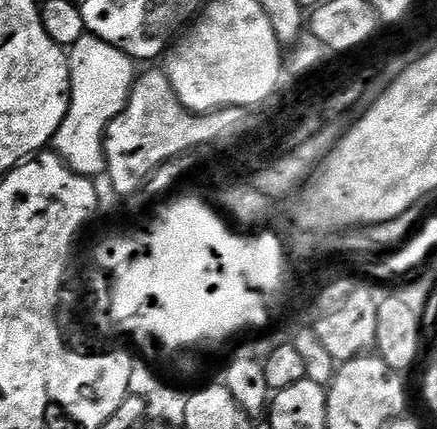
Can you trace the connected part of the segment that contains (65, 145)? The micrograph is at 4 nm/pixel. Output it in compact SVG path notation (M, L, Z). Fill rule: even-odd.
M84 33L81 41L69 48L67 64L71 82L69 113L65 113L61 129L57 129L53 150L64 159L69 169L73 169L73 173L99 177L107 170L103 138L107 135L108 125L120 115L129 101L131 87L137 78L137 63L121 49L101 41L96 35Z

